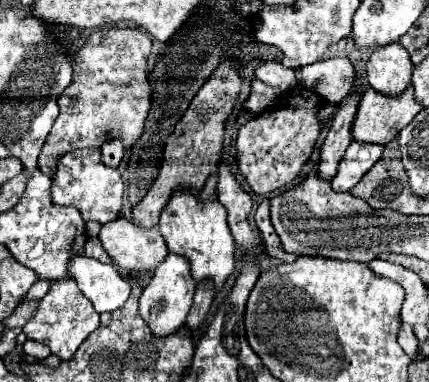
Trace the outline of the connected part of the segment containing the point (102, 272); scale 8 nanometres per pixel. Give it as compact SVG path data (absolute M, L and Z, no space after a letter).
M84 253L70 257L70 261L68 261L68 275L78 283L82 295L94 305L94 309L98 313L106 313L106 311L120 309L126 303L128 295L130 295L130 283L124 277L120 277L120 273L116 271L114 265L100 263L98 259L88 257Z

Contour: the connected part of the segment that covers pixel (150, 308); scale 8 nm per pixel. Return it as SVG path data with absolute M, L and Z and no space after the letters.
M168 253L166 259L158 265L152 281L148 287L142 291L140 297L140 315L146 319L146 323L152 327L156 335L168 335L180 329L186 321L186 315L192 307L192 297L194 297L196 281L190 273L190 261L186 257L180 257L176 253Z

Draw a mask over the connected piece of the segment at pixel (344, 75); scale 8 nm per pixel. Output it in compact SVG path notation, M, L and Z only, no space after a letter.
M348 57L318 61L296 71L300 87L314 89L314 93L318 93L322 99L328 99L330 103L338 103L348 93L352 87L352 77L354 67Z

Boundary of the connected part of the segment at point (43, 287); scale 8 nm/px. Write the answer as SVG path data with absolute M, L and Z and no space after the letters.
M38 281L38 283L36 283L36 285L32 285L32 289L26 293L24 301L30 301L30 299L40 299L40 297L44 297L44 295L48 293L50 285L52 285L52 281Z

